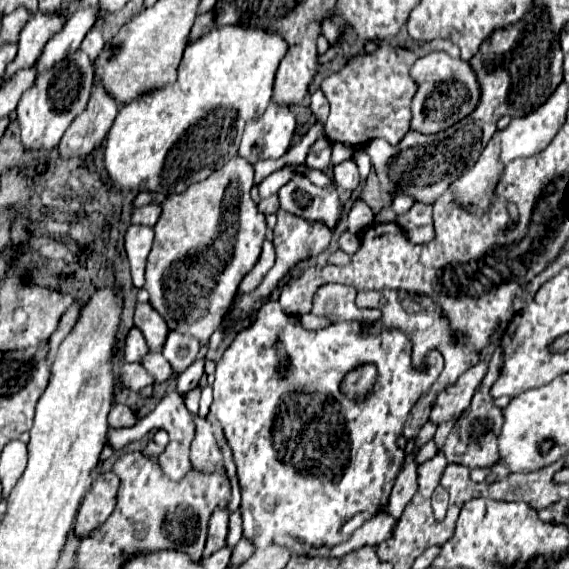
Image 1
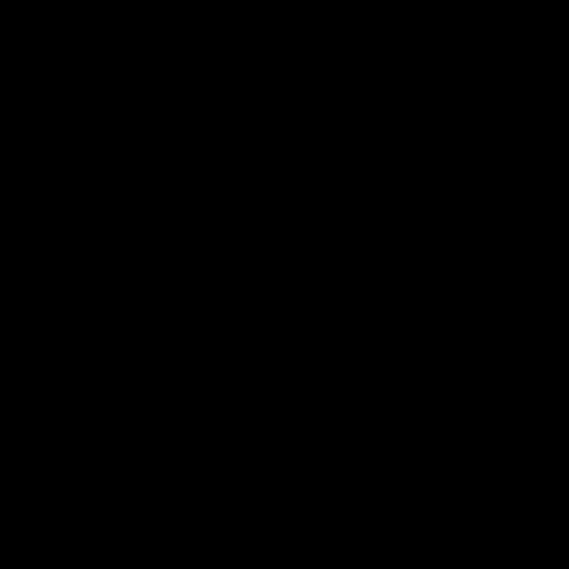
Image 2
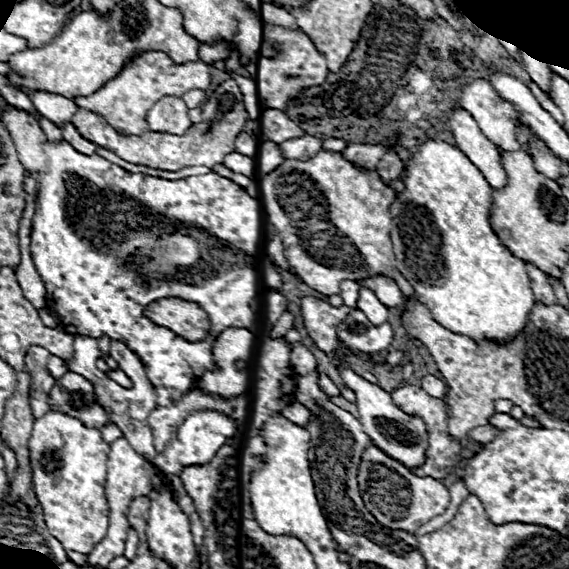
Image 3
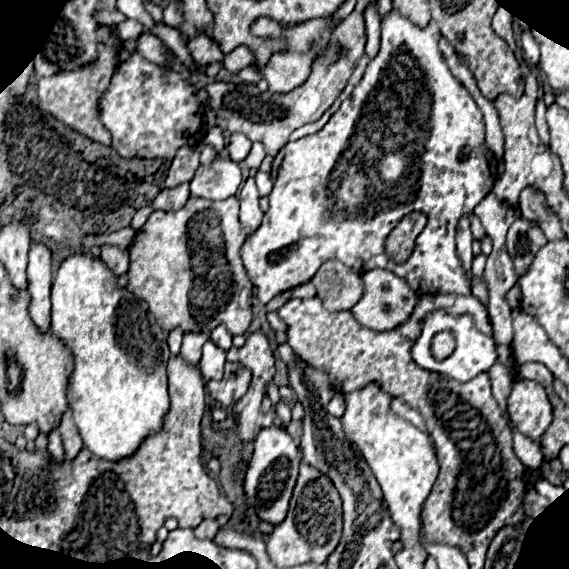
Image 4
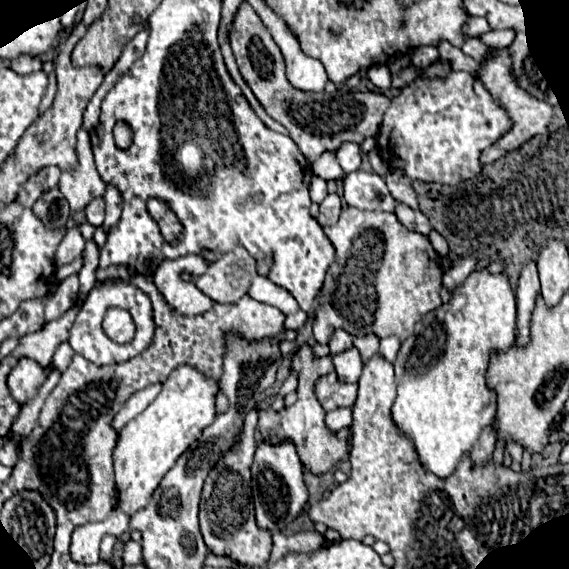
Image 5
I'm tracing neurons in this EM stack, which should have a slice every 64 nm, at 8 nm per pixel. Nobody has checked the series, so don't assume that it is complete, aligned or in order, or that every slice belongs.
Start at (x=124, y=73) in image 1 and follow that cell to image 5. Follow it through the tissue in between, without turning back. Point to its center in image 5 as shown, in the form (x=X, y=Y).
(x=531, y=383)

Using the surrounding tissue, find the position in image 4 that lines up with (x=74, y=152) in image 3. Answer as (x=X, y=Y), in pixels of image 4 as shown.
(x=381, y=46)

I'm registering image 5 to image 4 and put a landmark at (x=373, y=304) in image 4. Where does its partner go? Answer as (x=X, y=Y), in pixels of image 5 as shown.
(x=193, y=293)

